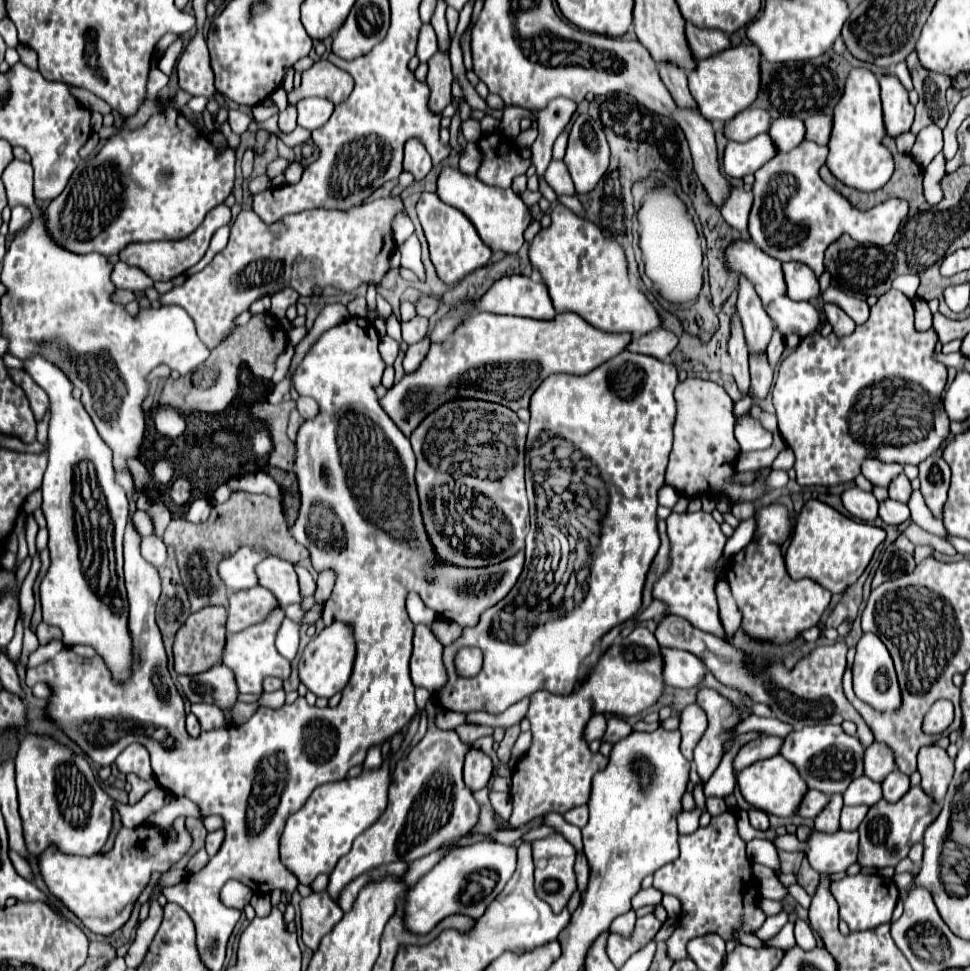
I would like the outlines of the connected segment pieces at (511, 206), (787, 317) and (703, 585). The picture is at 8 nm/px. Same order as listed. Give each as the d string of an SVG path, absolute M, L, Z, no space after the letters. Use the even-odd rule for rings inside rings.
M445 167L439 175L439 181L437 181L437 195L447 205L461 209L469 217L469 221L475 225L483 243L487 243L493 251L513 255L521 249L521 245L525 241L523 233L531 225L533 217L531 217L529 207L521 201L521 197L513 189L489 187L483 181L479 181L477 177L469 177L457 169Z
M789 297L773 301L767 307L767 313L783 335L807 337L821 327L821 313L815 305L791 301Z
M705 511L697 513L671 513L667 517L667 535L671 539L671 567L655 583L653 597L663 599L669 605L669 613L689 619L691 625L705 633L723 637L717 599L715 599L715 575L713 567L723 553L727 537L721 533L719 523Z

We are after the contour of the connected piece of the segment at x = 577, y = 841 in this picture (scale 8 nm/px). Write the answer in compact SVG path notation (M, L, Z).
M549 813L547 819L545 819L545 825L553 825L559 833L565 838L569 839L573 843L573 847L577 849L577 852L583 850L582 834L581 830L569 823L565 823L563 819L555 819L555 813Z

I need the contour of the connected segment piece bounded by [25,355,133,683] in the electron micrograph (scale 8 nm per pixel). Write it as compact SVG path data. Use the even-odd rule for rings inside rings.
M33 357L25 361L25 371L33 377L33 381L43 387L51 399L51 421L49 421L49 465L43 477L43 513L49 529L49 551L51 551L51 567L41 579L41 605L43 605L43 621L55 625L63 631L63 643L85 643L91 645L97 655L107 663L113 679L125 683L133 675L133 639L127 627L127 591L125 591L123 574L123 540L127 525L127 497L125 491L113 481L113 463L111 449L99 437L91 417L87 415L81 401L73 399L67 389L65 373L49 363L43 357ZM83 463L91 463L95 467L97 483L105 495L107 509L113 523L113 551L115 551L115 577L109 579L105 587L91 585L85 577L79 545L75 535L75 519L73 519L73 493L75 493L75 471Z

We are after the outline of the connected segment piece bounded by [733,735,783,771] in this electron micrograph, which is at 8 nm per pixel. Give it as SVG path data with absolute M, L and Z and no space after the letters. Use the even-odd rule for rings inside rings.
M761 735L761 737L757 737L757 739L753 739L741 747L741 751L737 753L737 757L733 761L733 769L741 771L755 761L775 757L775 755L779 755L779 747L783 747L783 737Z

